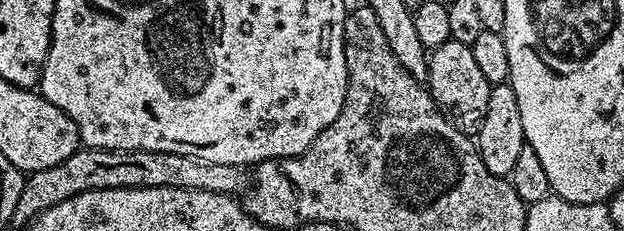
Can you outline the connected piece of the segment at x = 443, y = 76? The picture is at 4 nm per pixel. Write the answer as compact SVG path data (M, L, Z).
M449 39L443 46L432 49L428 53L429 79L427 87L433 101L437 103L441 113L459 130L470 138L476 137L483 126L483 118L487 114L487 98L490 84L483 78L479 66L475 63L475 54L471 54L469 45Z

